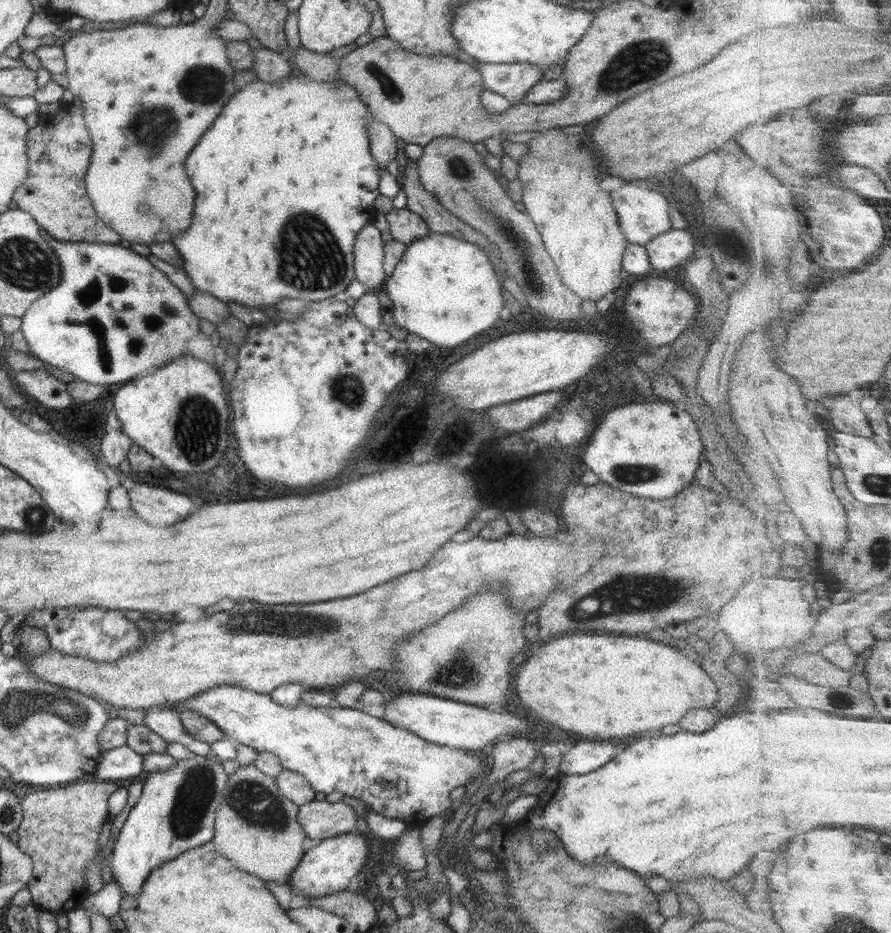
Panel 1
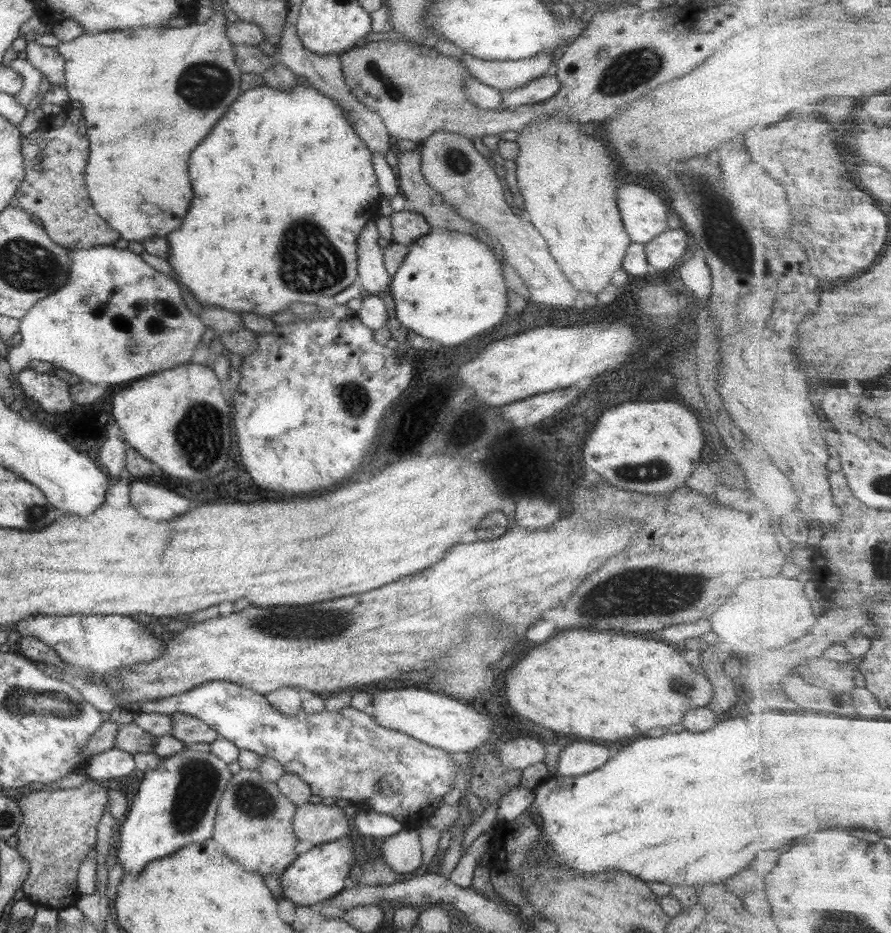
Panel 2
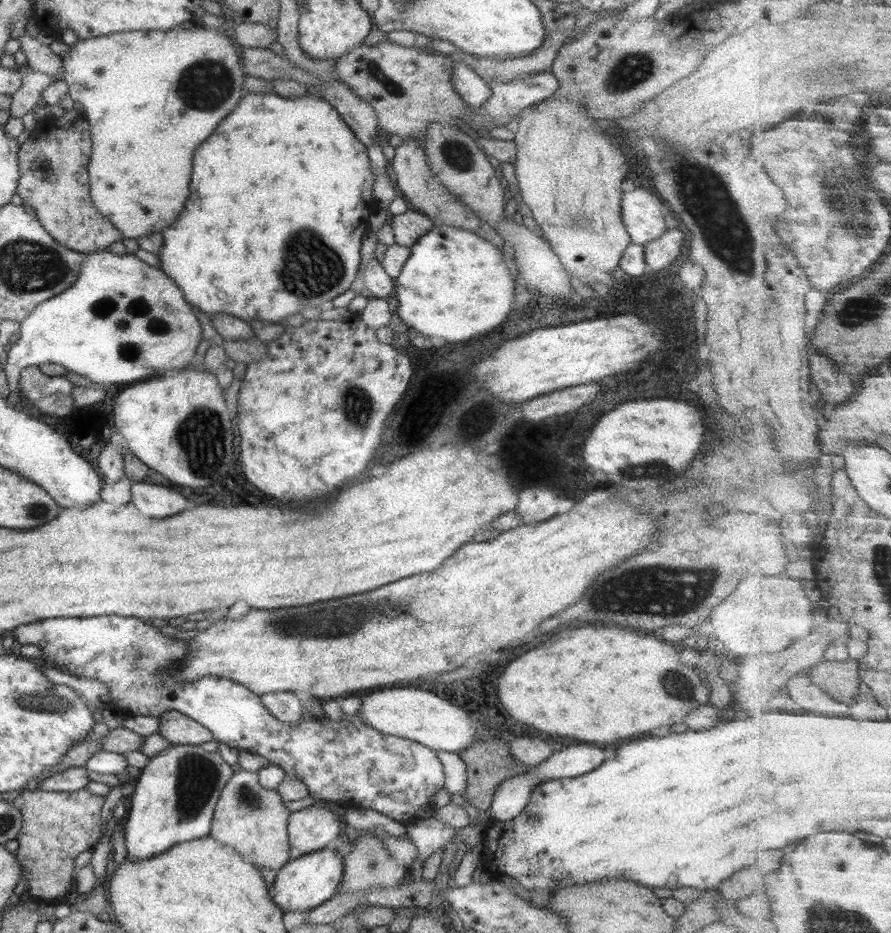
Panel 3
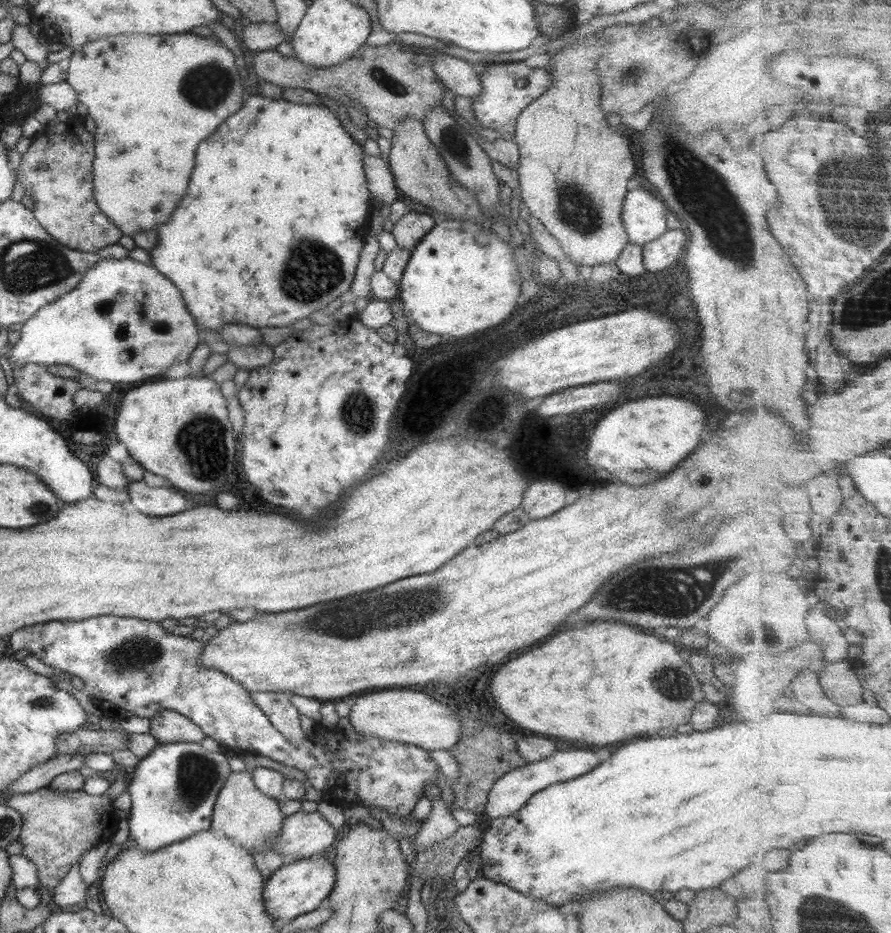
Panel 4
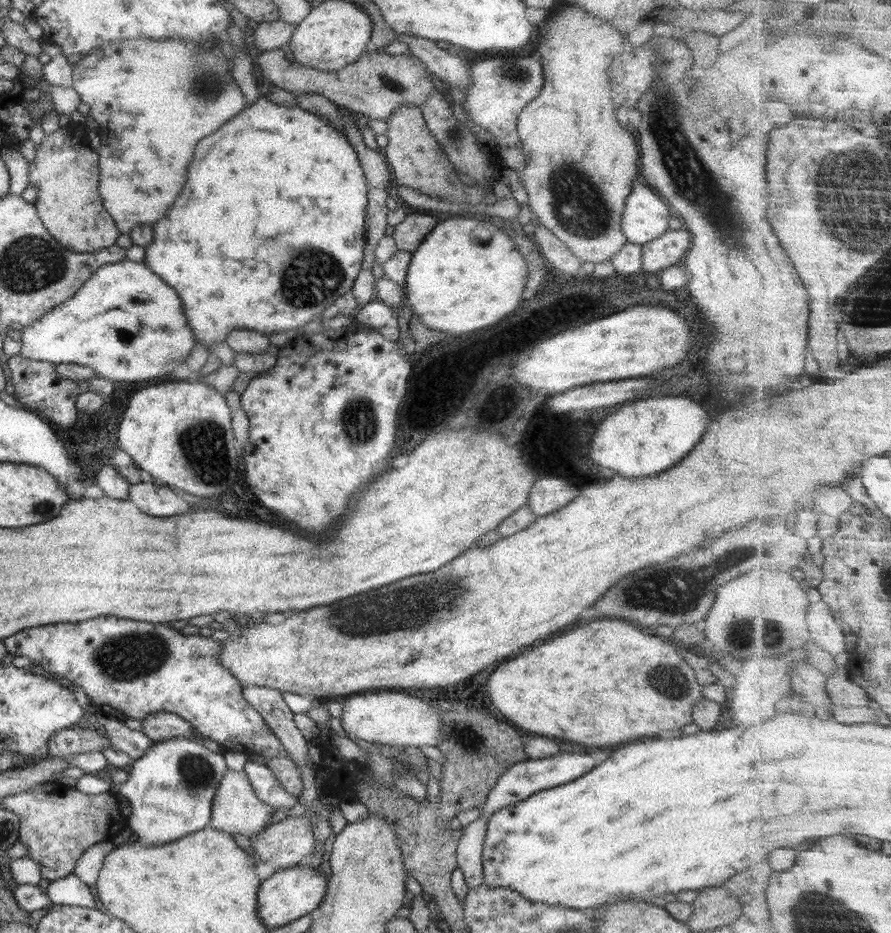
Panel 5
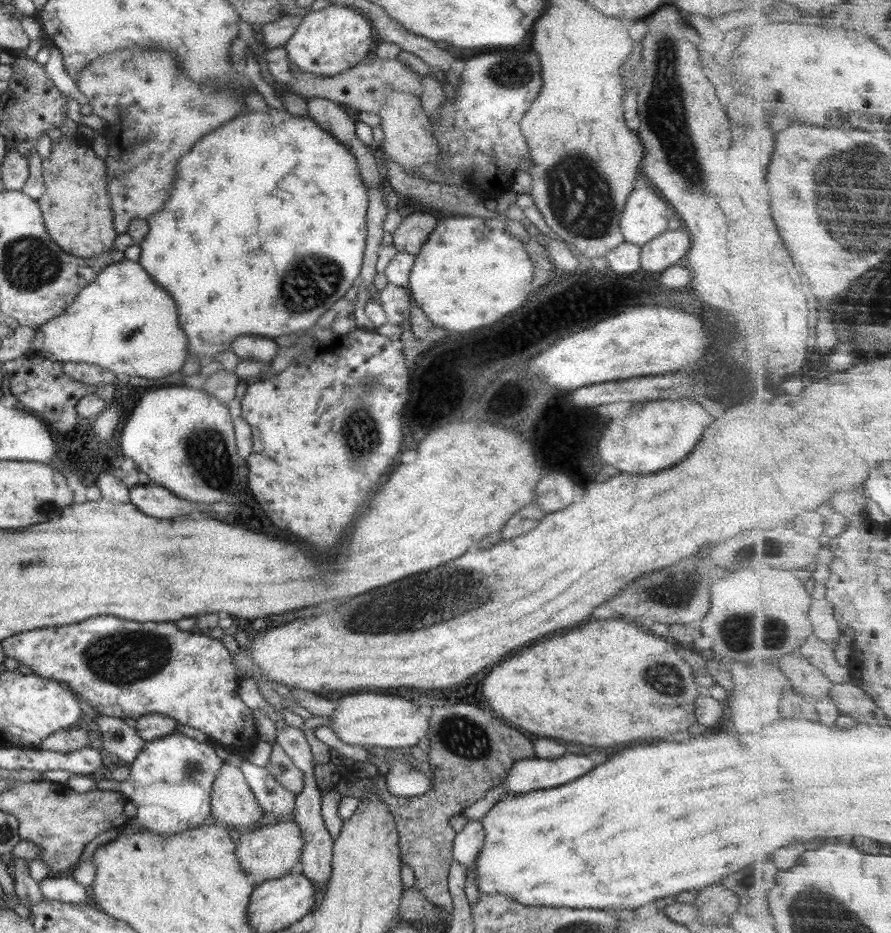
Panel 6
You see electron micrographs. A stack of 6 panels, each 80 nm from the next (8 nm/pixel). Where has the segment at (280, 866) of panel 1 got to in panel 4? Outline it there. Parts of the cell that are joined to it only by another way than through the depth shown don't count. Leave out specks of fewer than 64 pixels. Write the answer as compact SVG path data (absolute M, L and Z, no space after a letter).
M250 771L231 772L225 779L213 804L209 830L215 836L231 839L235 845L264 854L270 850L270 840L278 835L284 815L278 808L278 802L261 794L253 784Z

